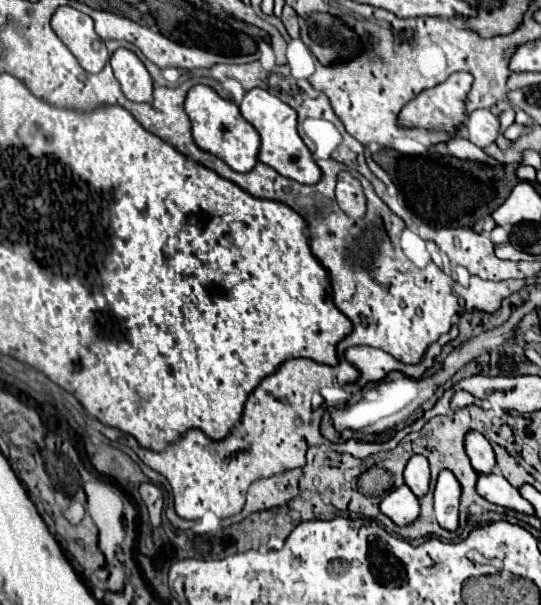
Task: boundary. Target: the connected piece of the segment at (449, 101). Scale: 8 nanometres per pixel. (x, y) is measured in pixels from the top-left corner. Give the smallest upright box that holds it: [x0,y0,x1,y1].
[400,72,472,130]

